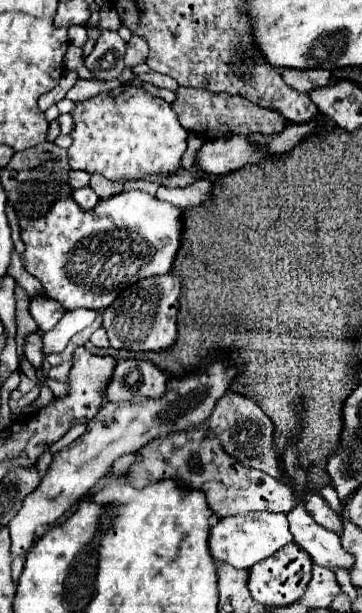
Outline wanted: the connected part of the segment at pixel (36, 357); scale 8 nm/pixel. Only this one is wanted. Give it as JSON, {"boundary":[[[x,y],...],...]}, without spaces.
{"boundary":[[[33,333],[27,337],[27,359],[29,363],[33,363],[35,369],[43,367],[43,353],[41,353],[41,335]]]}

